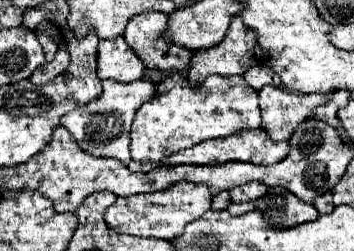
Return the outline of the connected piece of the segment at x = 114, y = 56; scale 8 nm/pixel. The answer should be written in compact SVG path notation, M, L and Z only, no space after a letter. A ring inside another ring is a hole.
M124 37L100 41L96 65L100 79L114 79L120 83L130 83L140 79L146 69L142 61L134 55L134 51L126 45Z

